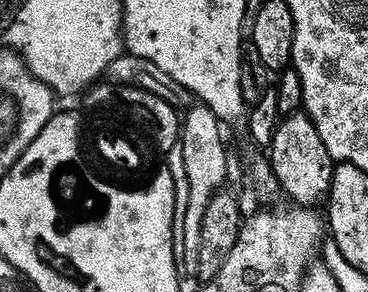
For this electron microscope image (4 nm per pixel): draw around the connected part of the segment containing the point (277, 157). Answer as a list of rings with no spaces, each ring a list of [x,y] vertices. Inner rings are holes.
[[[297,110],[287,113],[280,125],[274,130],[274,138],[266,149],[266,159],[272,167],[279,191],[289,196],[296,206],[320,206],[328,199],[328,191],[332,185],[332,169],[334,161],[330,150],[318,138],[318,130],[314,130],[314,122],[307,112]]]

